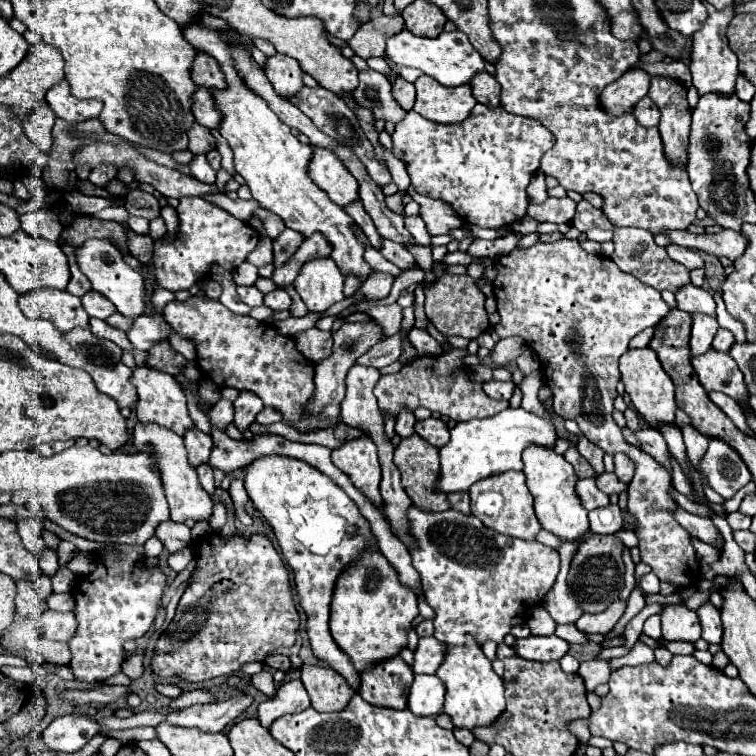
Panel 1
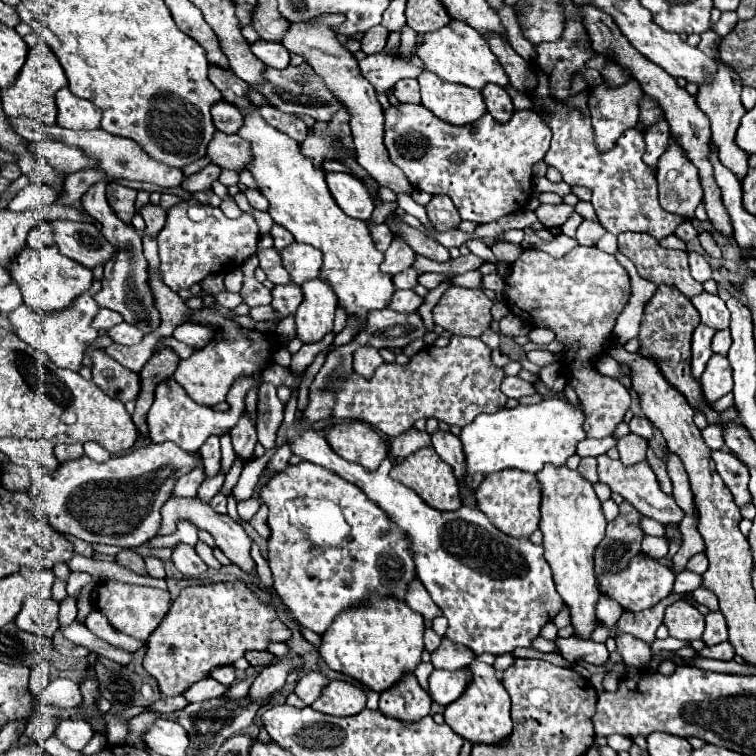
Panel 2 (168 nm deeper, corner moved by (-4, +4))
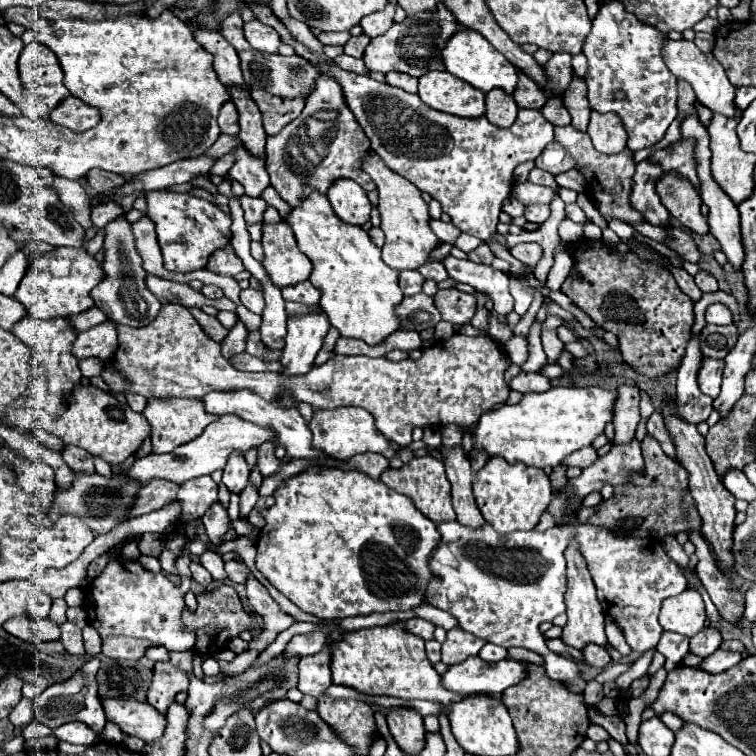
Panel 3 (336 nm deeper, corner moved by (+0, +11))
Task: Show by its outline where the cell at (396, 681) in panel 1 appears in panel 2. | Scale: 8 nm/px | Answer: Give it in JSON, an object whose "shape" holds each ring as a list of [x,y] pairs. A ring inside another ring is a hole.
{"shape":[[[405,675],[401,683],[381,693],[379,709],[383,715],[391,719],[415,723],[417,719],[423,719],[429,715],[431,697],[421,689],[415,675]]]}

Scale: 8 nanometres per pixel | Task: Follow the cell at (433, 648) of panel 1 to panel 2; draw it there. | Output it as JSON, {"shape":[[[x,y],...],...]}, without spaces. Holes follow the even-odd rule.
{"shape":[[[443,639],[439,649],[431,653],[431,663],[435,669],[461,669],[467,667],[471,661],[475,659],[473,651],[469,651],[469,647],[463,647],[461,643],[451,643],[449,639]]]}

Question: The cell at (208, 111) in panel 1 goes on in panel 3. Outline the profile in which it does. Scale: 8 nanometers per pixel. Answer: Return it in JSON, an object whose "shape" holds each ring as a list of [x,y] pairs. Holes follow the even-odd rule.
{"shape":[[[225,102],[221,106],[221,112],[219,112],[219,128],[221,128],[221,134],[229,134],[229,136],[237,136],[239,132],[239,114],[237,114],[237,108],[233,102]]]}

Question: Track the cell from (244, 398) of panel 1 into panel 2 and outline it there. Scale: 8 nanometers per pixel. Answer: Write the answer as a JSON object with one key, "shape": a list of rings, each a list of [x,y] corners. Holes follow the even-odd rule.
{"shape":[[[245,413],[241,415],[237,427],[233,427],[233,431],[229,435],[231,435],[235,457],[249,463],[255,457],[253,449],[257,445],[257,433],[255,433],[255,425],[249,421],[249,417]]]}

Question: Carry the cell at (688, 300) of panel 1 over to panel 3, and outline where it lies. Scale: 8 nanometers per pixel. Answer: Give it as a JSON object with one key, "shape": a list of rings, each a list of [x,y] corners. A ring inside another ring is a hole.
{"shape":[[[711,304],[705,310],[705,322],[707,324],[731,324],[733,322],[733,314],[727,306],[723,304]]]}

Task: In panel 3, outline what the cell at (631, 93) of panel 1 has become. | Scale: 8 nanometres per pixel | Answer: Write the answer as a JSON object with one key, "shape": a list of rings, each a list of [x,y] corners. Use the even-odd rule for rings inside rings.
{"shape":[[[591,112],[587,132],[593,140],[595,150],[599,150],[601,154],[617,154],[627,144],[625,126],[621,124],[619,116],[613,116],[613,112]]]}

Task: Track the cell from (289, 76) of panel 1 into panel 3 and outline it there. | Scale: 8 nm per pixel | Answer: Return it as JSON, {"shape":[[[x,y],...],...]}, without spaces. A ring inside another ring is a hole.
{"shape":[[[259,20],[245,22],[245,40],[255,50],[269,52],[269,54],[275,54],[281,46],[281,38],[277,36],[277,32],[273,32],[273,28],[269,28],[267,24],[261,24]]]}

